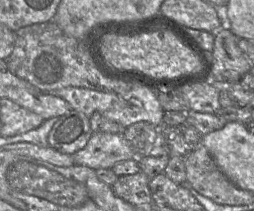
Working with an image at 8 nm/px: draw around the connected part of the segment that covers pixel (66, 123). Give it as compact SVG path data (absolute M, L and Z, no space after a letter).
M71 109L56 120L48 135L48 145L61 153L73 155L87 145L91 135L89 117Z

